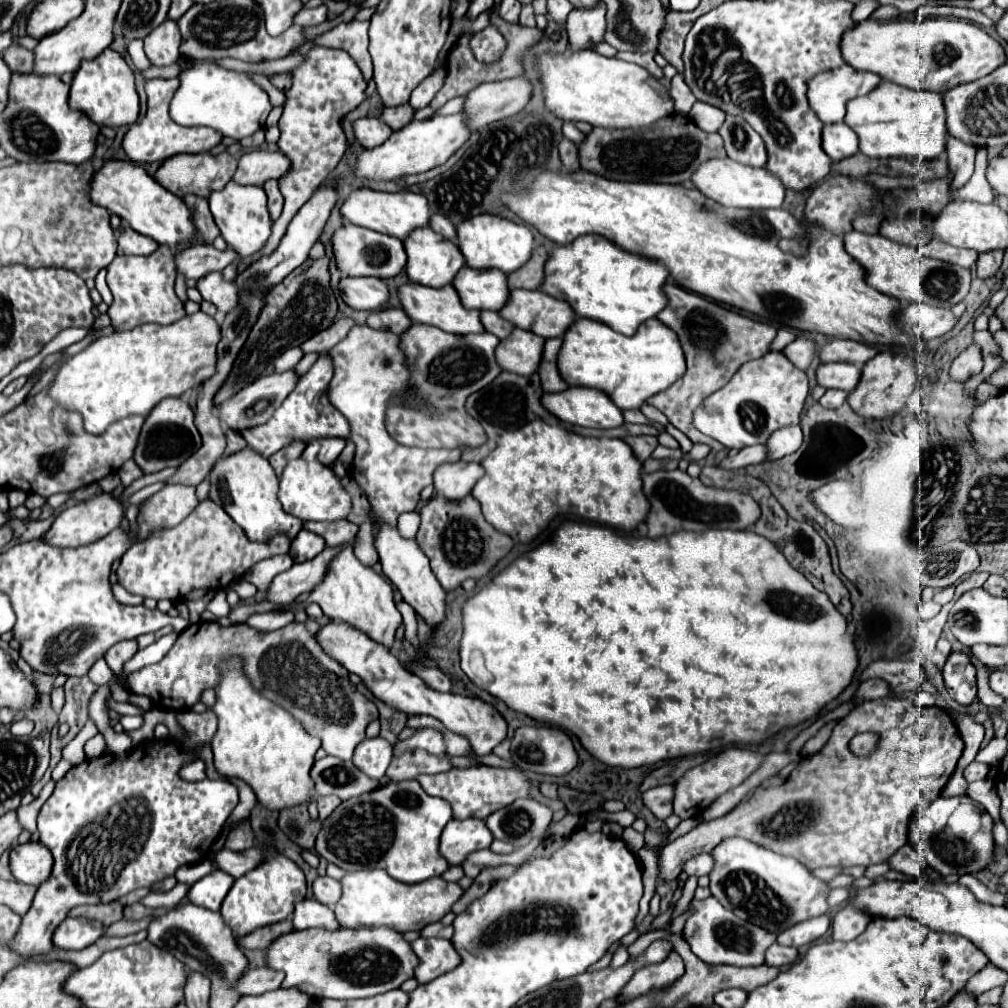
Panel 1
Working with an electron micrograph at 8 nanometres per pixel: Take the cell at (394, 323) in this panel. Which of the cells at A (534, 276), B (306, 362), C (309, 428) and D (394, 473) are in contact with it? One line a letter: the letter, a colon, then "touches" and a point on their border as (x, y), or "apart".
A: apart
B: apart
C: apart
D: touches (381, 329)

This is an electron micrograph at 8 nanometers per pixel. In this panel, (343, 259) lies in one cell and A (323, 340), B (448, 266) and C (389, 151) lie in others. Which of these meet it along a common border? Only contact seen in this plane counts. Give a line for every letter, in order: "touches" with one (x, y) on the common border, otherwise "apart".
A: apart
B: touches (405, 254)
C: apart

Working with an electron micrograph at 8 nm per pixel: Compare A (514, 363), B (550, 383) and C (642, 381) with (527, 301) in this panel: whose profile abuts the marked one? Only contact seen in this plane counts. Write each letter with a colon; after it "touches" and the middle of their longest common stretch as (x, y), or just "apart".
A: touches (530, 331)
B: touches (553, 337)
C: touches (568, 326)

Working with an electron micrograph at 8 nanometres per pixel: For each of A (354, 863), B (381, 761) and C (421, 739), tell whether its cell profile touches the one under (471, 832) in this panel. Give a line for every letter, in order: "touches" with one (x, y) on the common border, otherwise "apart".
A: touches (439, 844)
B: apart
C: apart

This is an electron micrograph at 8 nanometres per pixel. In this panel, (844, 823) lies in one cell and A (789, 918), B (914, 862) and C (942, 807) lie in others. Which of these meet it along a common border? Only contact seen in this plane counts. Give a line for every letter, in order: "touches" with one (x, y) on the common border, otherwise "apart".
A: touches (767, 848)
B: touches (896, 851)
C: touches (924, 805)

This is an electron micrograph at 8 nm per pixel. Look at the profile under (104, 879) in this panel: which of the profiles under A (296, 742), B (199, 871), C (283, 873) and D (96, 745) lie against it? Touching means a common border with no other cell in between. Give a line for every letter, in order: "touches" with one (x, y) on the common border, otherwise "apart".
A: touches (217, 725)
B: touches (190, 863)
C: apart
D: touches (95, 755)

